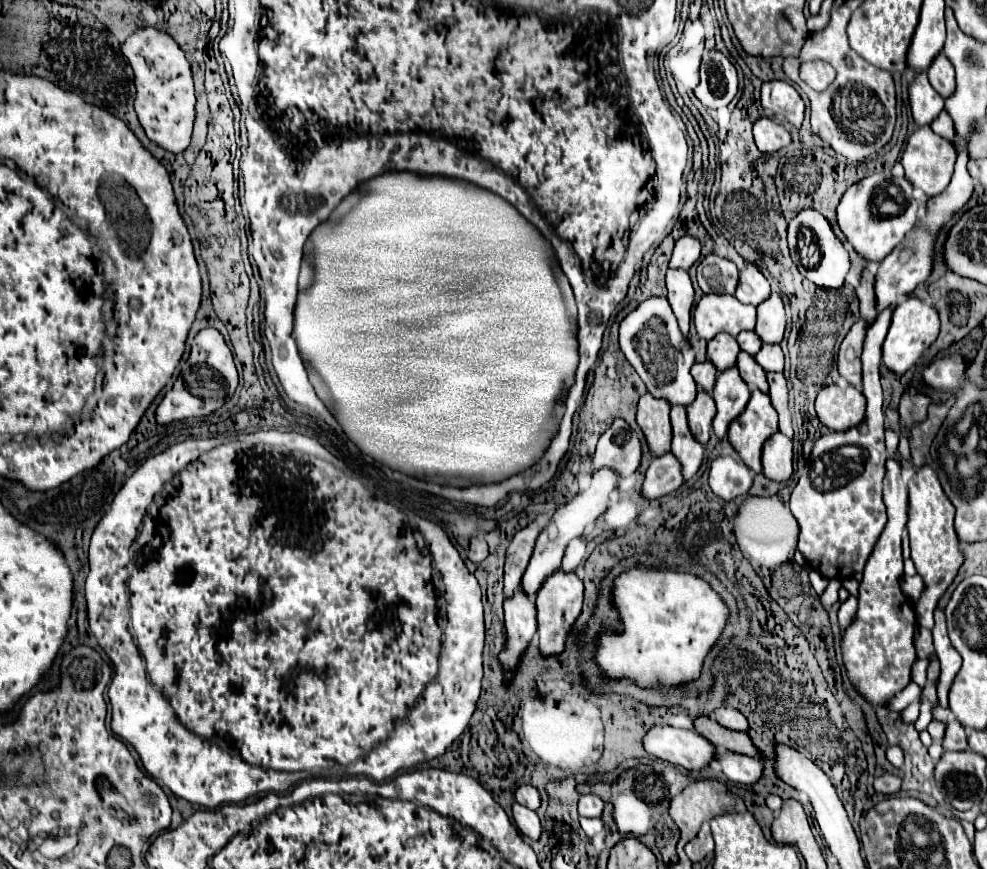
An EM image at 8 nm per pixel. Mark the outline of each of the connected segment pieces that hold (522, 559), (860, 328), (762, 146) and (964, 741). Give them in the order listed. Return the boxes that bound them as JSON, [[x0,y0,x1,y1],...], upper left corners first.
[[504,522,540,600],[838,320,870,386],[754,118,790,154],[944,720,968,750]]

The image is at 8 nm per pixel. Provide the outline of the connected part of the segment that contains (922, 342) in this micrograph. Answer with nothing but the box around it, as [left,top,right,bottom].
[882,298,940,376]

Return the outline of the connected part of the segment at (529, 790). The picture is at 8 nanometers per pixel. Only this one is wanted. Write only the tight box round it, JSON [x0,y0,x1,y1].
[516,784,540,812]

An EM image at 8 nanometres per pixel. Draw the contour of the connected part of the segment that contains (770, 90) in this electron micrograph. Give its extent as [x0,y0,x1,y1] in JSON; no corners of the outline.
[762,80,804,128]

